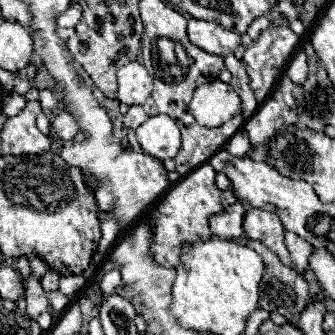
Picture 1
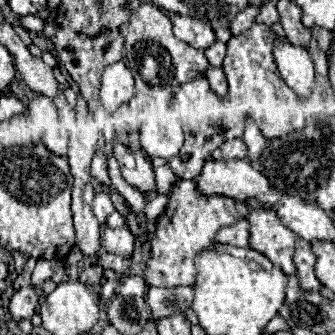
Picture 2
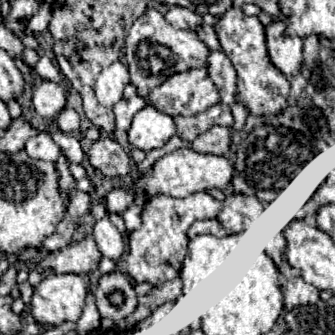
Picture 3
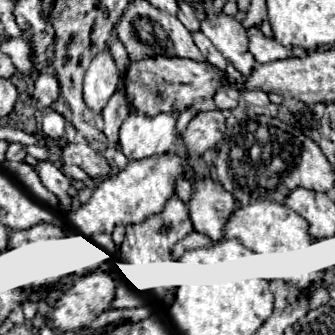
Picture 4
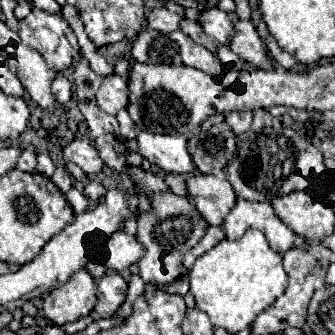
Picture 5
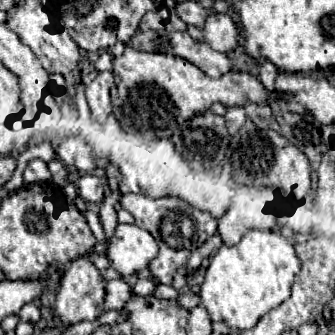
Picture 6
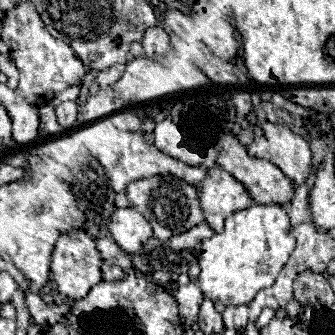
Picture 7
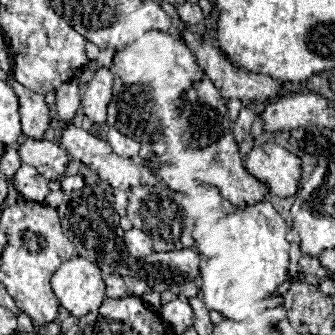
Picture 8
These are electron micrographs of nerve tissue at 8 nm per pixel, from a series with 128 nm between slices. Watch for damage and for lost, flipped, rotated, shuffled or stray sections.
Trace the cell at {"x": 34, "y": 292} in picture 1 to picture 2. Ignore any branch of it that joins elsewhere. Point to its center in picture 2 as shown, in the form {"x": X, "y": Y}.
{"x": 23, "y": 305}

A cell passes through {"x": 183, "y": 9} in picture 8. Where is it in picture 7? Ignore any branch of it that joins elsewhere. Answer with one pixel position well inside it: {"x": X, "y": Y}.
{"x": 220, "y": 37}

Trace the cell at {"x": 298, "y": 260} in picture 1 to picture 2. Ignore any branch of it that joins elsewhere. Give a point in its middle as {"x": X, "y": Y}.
{"x": 305, "y": 258}

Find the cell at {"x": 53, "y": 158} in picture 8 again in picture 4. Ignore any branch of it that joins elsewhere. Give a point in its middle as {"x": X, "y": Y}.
{"x": 94, "y": 163}

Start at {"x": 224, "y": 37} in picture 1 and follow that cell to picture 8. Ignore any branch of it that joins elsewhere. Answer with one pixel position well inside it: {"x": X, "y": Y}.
{"x": 151, "y": 17}

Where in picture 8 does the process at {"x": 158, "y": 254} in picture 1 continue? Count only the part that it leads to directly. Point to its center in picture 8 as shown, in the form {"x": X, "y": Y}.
{"x": 166, "y": 217}

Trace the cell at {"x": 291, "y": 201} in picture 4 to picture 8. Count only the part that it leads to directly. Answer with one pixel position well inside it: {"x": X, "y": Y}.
{"x": 222, "y": 166}

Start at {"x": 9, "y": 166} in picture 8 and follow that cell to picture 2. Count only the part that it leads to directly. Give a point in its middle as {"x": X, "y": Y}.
{"x": 55, "y": 138}

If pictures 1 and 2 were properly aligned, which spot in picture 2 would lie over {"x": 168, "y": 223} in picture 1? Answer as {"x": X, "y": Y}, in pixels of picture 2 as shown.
{"x": 191, "y": 241}

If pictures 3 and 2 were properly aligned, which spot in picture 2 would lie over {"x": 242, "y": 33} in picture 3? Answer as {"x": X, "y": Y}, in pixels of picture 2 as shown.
{"x": 240, "y": 40}

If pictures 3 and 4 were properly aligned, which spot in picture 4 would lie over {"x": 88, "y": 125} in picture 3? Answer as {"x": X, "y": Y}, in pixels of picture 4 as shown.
{"x": 77, "y": 130}

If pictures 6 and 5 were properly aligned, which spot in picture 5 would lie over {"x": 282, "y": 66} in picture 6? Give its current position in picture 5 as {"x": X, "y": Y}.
{"x": 289, "y": 68}

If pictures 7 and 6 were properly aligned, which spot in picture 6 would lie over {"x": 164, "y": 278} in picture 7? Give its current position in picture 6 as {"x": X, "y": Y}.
{"x": 168, "y": 293}

